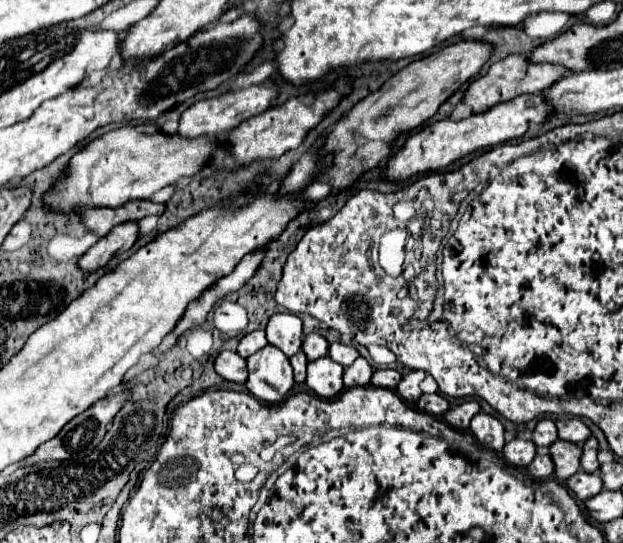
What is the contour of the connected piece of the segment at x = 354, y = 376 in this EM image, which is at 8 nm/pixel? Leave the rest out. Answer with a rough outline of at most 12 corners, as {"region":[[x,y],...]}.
{"region":[[357,358],[345,368],[345,388],[369,386],[373,366]]}

